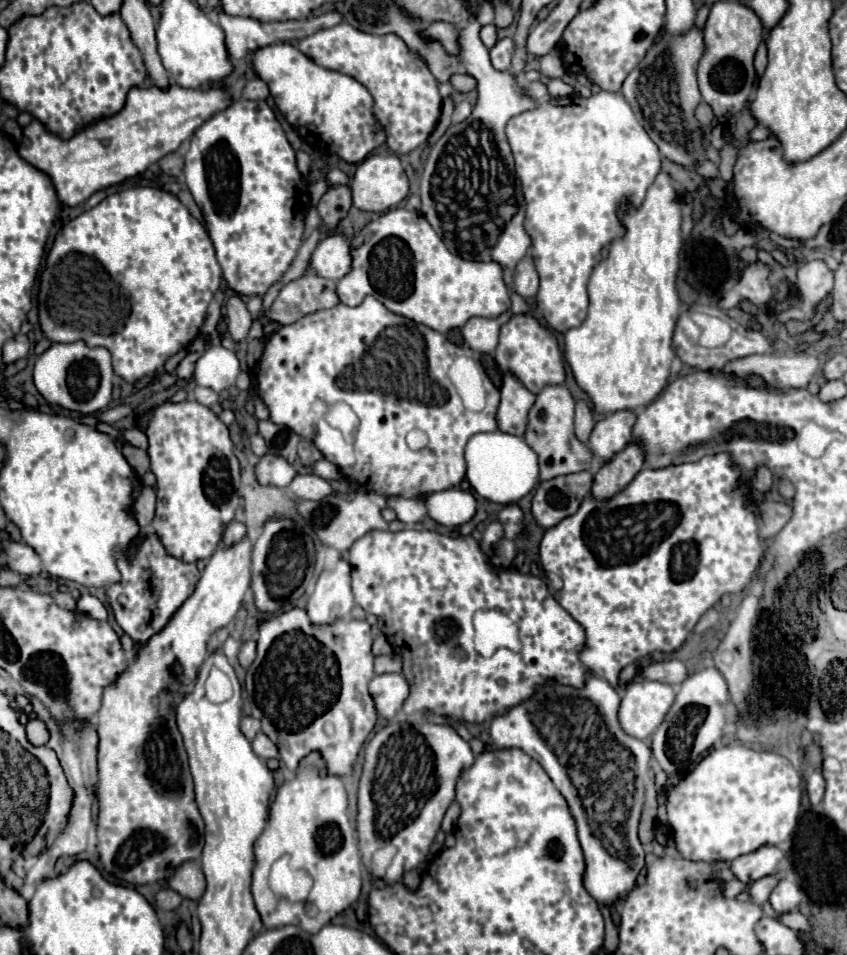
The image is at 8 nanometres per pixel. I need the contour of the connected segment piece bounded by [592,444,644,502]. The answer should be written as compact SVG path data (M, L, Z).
M628 444L626 450L618 452L614 460L604 464L600 472L594 476L594 486L592 486L592 496L596 500L608 500L622 492L634 476L642 470L644 464L644 454L638 444Z

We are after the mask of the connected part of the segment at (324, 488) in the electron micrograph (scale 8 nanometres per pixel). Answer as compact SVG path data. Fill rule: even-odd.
M298 474L288 486L298 498L302 500L322 500L324 496L332 494L332 486L314 474Z

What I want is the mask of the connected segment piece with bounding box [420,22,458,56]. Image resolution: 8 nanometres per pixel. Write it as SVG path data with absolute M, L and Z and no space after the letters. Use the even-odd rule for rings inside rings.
M432 22L430 26L426 26L420 36L428 38L428 40L438 40L442 44L442 48L446 50L446 54L458 54L458 44L456 44L456 32L458 28L454 28L452 24L444 24L444 22Z

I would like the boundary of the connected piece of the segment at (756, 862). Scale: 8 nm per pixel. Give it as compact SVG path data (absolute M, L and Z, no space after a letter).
M764 846L752 854L744 854L744 856L738 856L736 860L732 860L730 870L740 882L750 884L764 876L770 876L774 872L776 864L780 862L780 858L782 858L782 852L778 848Z

